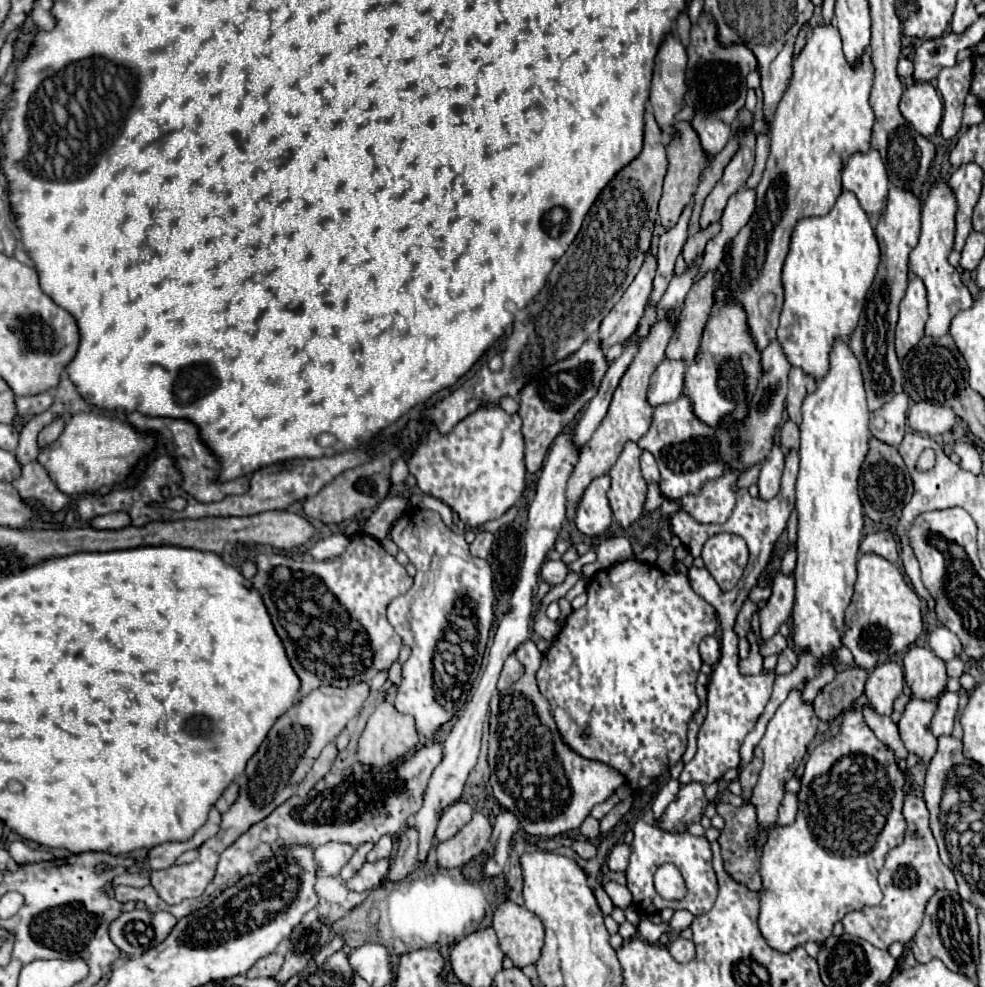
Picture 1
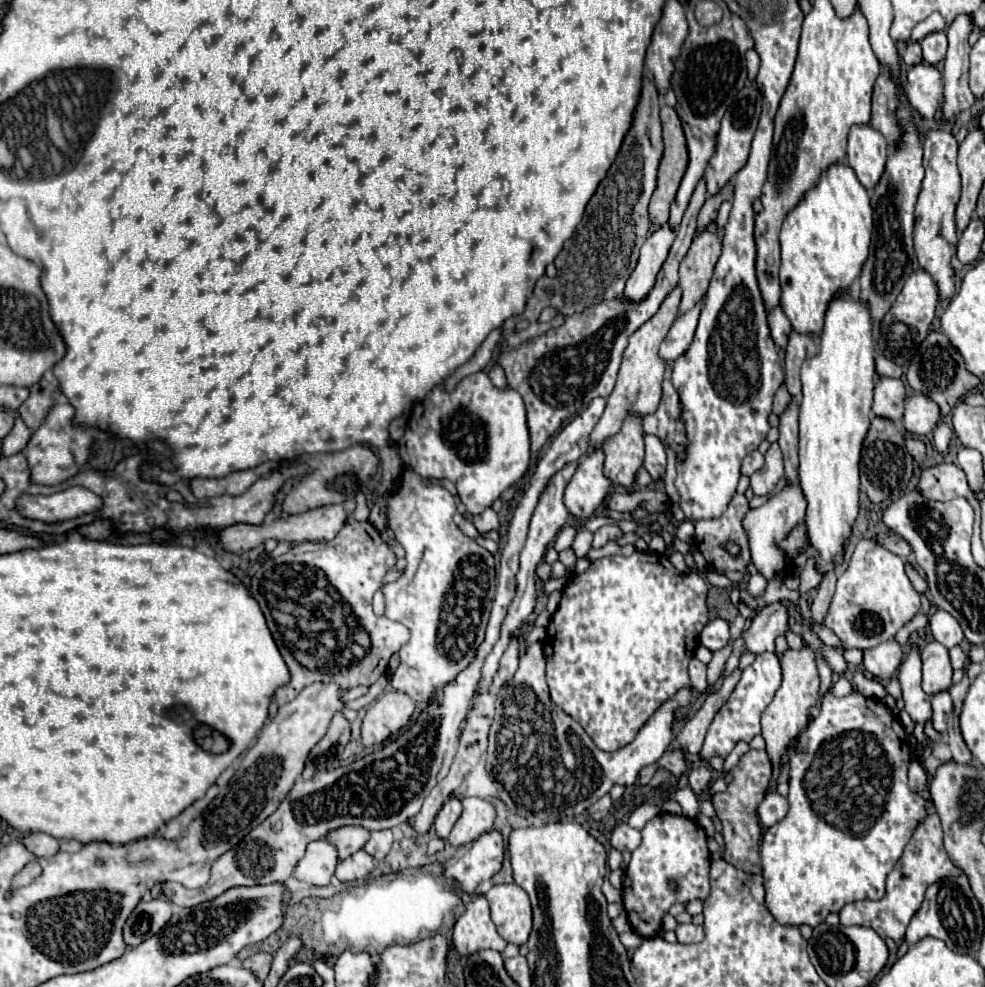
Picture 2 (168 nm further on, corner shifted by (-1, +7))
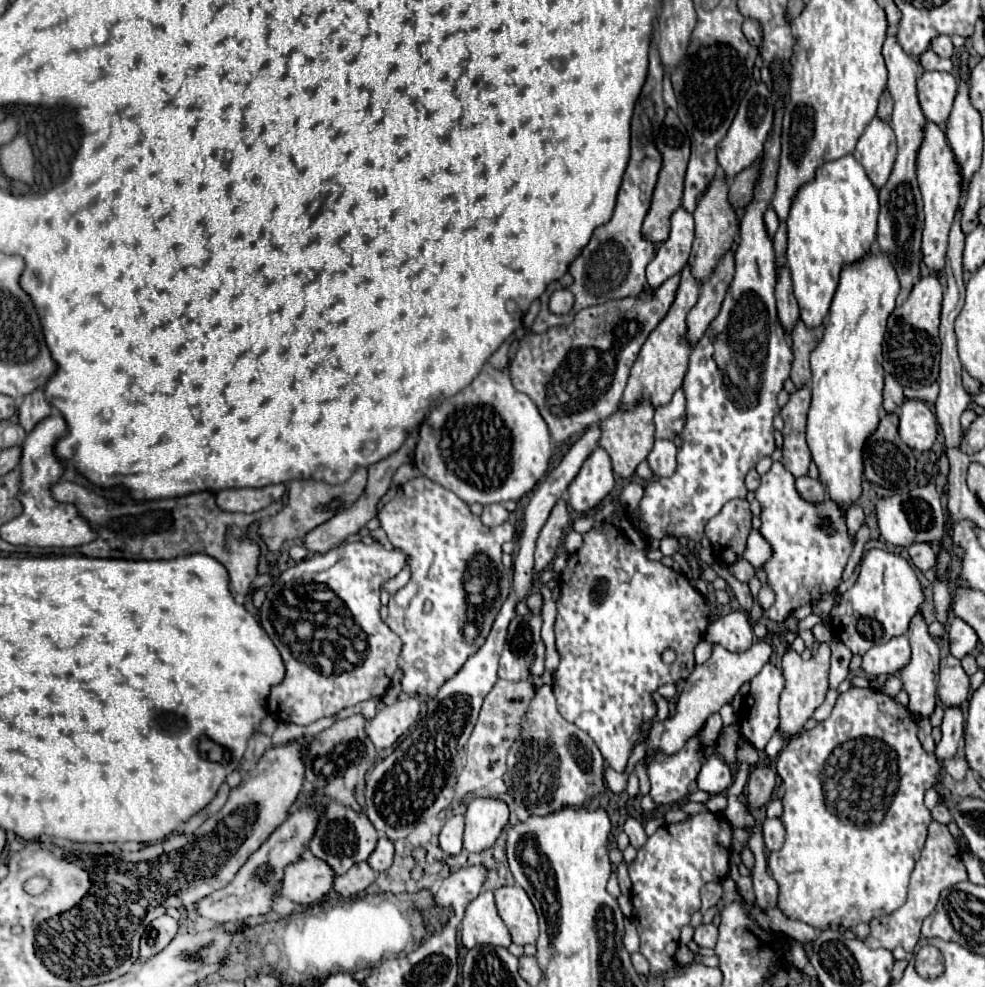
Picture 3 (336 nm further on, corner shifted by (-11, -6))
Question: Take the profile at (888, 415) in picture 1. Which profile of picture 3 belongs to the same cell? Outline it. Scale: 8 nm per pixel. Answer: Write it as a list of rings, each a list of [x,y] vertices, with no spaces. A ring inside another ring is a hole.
[[[885,376],[885,392],[883,392],[883,408],[887,414],[893,414],[901,408],[905,396],[903,396],[903,386],[893,378],[893,376]]]

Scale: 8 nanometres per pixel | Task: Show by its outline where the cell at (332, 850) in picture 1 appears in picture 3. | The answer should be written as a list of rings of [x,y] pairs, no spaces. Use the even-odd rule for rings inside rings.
[[[305,854],[299,862],[287,866],[279,894],[307,906],[321,900],[333,888],[333,880],[335,872],[327,862],[313,854]]]

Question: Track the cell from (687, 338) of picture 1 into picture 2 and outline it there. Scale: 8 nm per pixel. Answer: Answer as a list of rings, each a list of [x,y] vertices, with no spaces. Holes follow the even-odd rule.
[[[709,223],[701,233],[695,233],[693,243],[679,267],[679,287],[683,289],[683,299],[679,311],[689,311],[701,297],[705,297],[713,267],[721,255],[721,235],[717,223]]]

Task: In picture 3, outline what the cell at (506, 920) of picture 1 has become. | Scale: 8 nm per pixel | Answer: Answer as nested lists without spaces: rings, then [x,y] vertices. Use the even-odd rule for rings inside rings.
[[[505,886],[495,890],[495,904],[515,944],[535,944],[539,938],[537,912],[521,886]]]

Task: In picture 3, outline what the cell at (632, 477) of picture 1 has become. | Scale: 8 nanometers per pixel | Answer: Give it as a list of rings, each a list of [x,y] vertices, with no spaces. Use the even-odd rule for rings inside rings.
[[[641,402],[635,410],[629,410],[629,412],[617,410],[611,418],[601,422],[601,432],[603,434],[601,434],[599,446],[611,456],[615,476],[627,480],[627,478],[631,478],[635,474],[637,466],[647,460],[647,456],[649,456],[649,452],[653,448],[653,442],[655,442],[653,414],[655,414],[653,406],[649,402]]]

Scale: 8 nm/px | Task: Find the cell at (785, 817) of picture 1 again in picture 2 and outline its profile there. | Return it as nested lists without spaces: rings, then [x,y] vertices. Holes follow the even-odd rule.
[[[767,793],[765,799],[757,807],[757,817],[763,827],[771,827],[785,817],[787,809],[789,809],[789,805],[787,805],[785,797],[781,797],[777,793]]]

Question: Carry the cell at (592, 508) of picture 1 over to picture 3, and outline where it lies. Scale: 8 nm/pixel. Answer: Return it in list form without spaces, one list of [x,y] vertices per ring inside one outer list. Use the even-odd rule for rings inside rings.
[[[597,448],[581,466],[579,474],[569,486],[569,506],[577,514],[587,514],[603,502],[615,488],[611,458],[603,448]]]

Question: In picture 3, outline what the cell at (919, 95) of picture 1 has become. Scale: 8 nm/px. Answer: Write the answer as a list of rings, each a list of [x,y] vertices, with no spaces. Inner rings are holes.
[[[923,72],[917,80],[917,94],[925,118],[935,124],[943,124],[957,94],[955,76],[949,72]]]

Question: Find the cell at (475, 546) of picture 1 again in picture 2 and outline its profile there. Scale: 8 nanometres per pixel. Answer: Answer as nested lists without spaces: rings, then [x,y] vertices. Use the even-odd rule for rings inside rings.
[[[489,507],[477,515],[473,515],[473,523],[479,531],[489,531],[489,529],[497,529],[499,521],[497,521],[497,513]]]

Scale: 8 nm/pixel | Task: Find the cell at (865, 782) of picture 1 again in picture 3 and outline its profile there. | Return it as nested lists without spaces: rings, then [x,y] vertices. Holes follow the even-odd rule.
[[[849,688],[847,692],[839,694],[837,704],[831,712],[831,716],[823,722],[819,722],[813,730],[805,730],[799,736],[791,738],[785,748],[781,750],[777,758],[777,774],[781,776],[785,784],[785,796],[783,796],[783,824],[787,830],[785,844],[781,850],[771,852],[767,858],[767,868],[771,876],[779,884],[779,896],[777,896],[777,906],[779,910],[791,918],[791,920],[801,920],[817,930],[827,930],[831,924],[839,924],[845,928],[855,928],[861,922],[871,922],[871,918],[891,914],[899,906],[903,906],[907,898],[907,886],[909,886],[909,876],[911,870],[925,846],[927,838],[927,826],[933,822],[931,812],[923,804],[925,792],[937,784],[937,774],[939,774],[939,762],[935,756],[927,754],[917,738],[917,724],[911,720],[907,708],[901,708],[891,696],[881,694],[873,688]]]

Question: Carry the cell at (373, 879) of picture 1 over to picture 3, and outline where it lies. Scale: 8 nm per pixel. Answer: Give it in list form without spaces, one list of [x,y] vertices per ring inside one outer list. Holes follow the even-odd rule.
[[[357,862],[349,868],[343,876],[337,876],[333,882],[333,890],[341,896],[355,896],[359,892],[365,892],[375,882],[375,872],[367,862]]]

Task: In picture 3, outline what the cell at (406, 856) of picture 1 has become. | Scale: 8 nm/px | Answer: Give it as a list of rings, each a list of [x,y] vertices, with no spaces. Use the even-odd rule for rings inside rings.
[[[497,680],[493,690],[485,696],[479,720],[473,728],[471,738],[469,738],[467,764],[465,764],[461,776],[457,778],[455,798],[453,798],[455,802],[463,802],[469,796],[469,792],[479,790],[487,782],[501,778],[505,774],[507,750],[511,748],[511,742],[515,742],[515,738],[519,736],[519,724],[521,724],[523,714],[527,710],[527,702],[533,698],[533,694],[535,694],[535,686],[531,684],[531,680],[527,680],[527,682]]]

